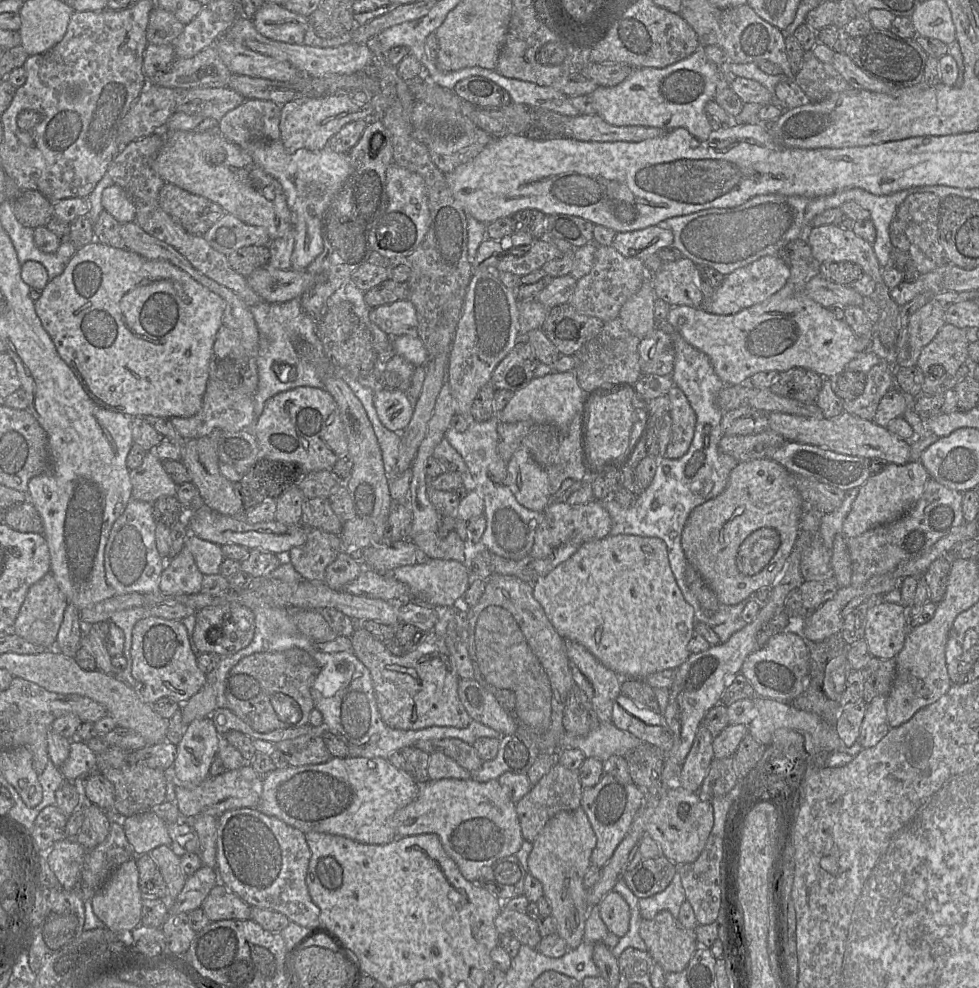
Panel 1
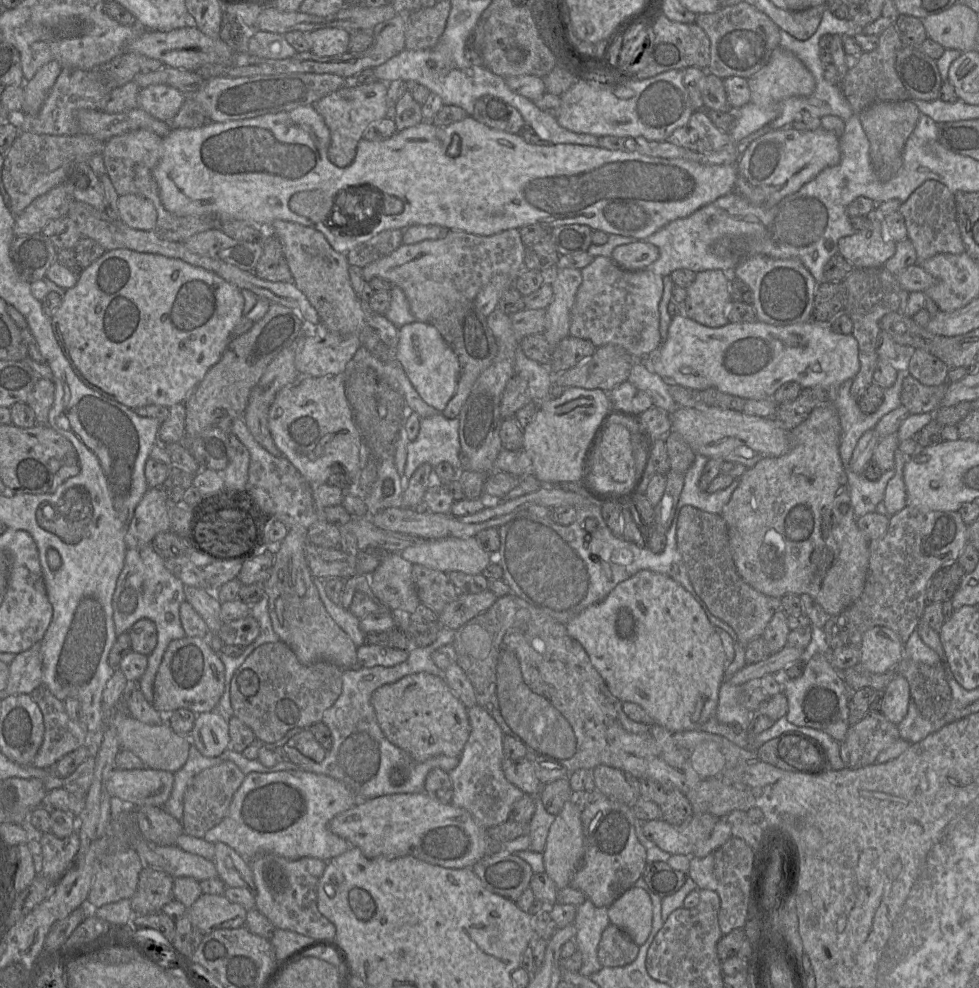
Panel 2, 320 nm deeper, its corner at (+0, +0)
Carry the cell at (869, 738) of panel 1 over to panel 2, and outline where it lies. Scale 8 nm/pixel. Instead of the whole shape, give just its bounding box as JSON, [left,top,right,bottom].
[880,675,910,725]

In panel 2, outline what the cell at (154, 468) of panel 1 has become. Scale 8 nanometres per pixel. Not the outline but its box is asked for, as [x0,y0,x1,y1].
[125,487,171,549]

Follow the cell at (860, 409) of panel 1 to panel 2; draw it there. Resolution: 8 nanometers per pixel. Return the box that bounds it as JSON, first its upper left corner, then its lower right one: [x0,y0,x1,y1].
[901,375,947,414]

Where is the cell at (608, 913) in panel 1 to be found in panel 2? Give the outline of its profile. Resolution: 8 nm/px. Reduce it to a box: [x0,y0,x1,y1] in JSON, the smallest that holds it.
[608,887,653,946]

